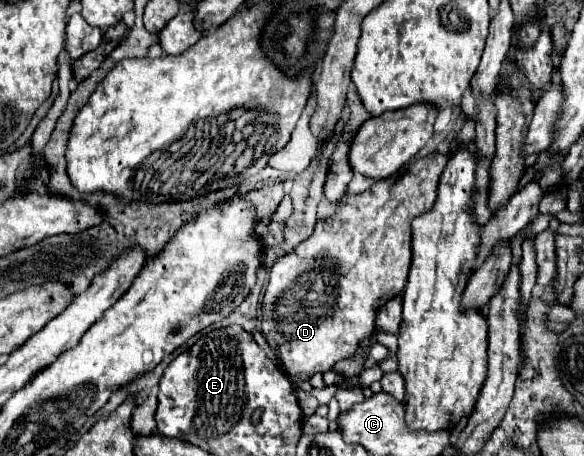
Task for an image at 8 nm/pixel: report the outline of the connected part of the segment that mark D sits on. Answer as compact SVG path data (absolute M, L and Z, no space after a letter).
M450 153L420 157L400 179L392 183L390 189L382 189L382 181L376 181L364 193L346 195L344 203L338 205L332 217L318 221L314 233L306 241L274 263L270 273L270 289L266 289L262 301L262 333L272 351L278 353L280 365L292 381L308 381L314 373L326 373L336 361L352 357L360 341L372 335L374 319L376 327L398 333L402 321L402 297L394 295L404 291L410 271L410 223L414 217L432 207L448 157Z

